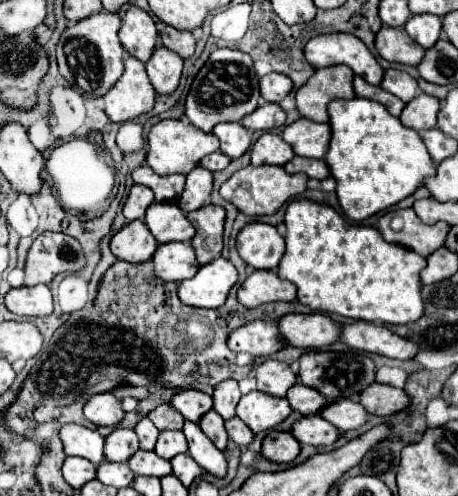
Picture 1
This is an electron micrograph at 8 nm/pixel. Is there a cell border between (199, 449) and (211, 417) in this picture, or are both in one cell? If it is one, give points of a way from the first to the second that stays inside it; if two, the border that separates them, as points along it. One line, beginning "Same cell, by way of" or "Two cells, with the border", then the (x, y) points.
Two cells, with the border (197, 423), (202, 432), (206, 434), (207, 439), (210, 439), (211, 443), (224, 453)

